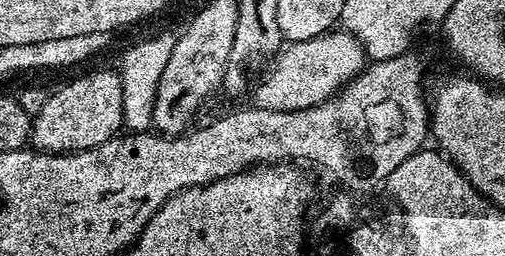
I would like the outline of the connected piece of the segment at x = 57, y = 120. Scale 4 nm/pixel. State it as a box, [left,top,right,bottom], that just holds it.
[30,68,123,152]

